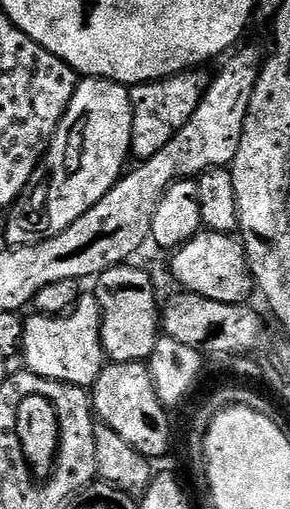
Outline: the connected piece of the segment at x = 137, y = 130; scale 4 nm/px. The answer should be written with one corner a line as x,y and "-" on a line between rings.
195,67
178,73
175,77
165,77
162,81
146,81
130,89
132,121
130,153
138,159
156,155
180,132
184,123
192,119
196,107
210,88
211,74
202,67

